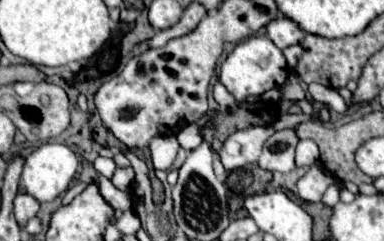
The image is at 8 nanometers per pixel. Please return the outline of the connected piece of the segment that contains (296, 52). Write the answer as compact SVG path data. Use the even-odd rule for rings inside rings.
M291 45L291 47L283 49L283 55L285 55L285 59L287 59L287 65L293 69L293 67L297 65L299 57L303 55L303 49L301 49L301 45Z

